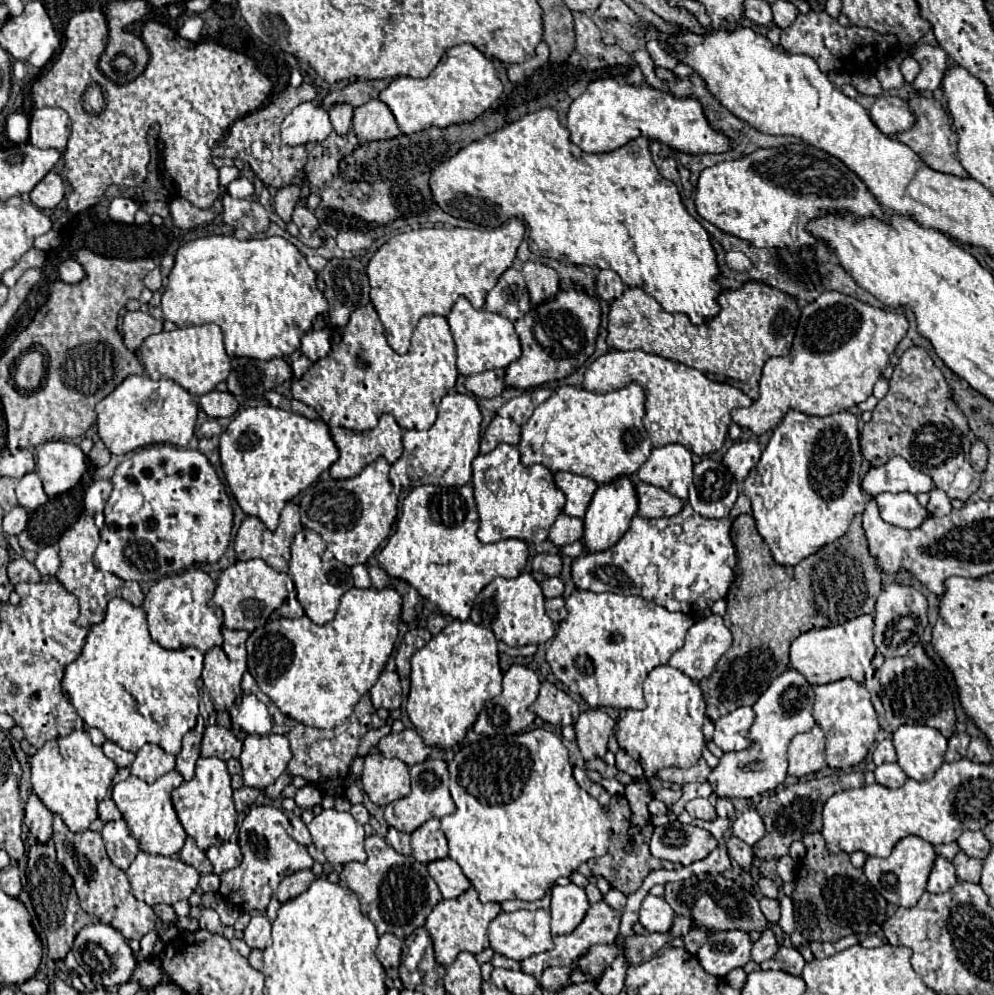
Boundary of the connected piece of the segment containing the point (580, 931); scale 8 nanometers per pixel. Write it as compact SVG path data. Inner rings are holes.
M602 900L592 904L588 914L584 916L584 920L578 924L578 928L570 934L562 934L562 936L554 936L554 950L548 952L548 954L537 954L526 958L520 962L522 970L524 972L530 972L530 974L538 974L540 970L544 970L546 966L550 964L560 964L560 966L570 966L576 958L580 958L592 944L610 944L616 940L618 936L618 924L620 924L620 914L616 910L612 910L610 906L606 906Z

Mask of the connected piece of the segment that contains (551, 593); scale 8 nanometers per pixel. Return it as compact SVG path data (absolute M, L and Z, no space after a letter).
M546 578L540 586L542 586L542 592L546 598L562 596L562 592L564 592L564 582L560 578Z

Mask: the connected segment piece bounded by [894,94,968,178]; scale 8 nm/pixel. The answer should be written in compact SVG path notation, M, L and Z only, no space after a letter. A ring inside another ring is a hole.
M916 94L914 98L908 100L908 108L910 112L914 114L914 126L910 130L904 130L904 132L898 132L894 134L894 138L906 146L910 146L926 166L930 166L932 170L936 172L942 172L942 174L952 174L952 176L958 176L958 178L966 178L966 170L960 166L958 162L958 156L954 156L954 148L956 148L956 142L958 142L958 134L952 130L952 124L950 124L950 116L946 114L946 110L942 108L942 102L936 100L934 96L924 96L924 94Z

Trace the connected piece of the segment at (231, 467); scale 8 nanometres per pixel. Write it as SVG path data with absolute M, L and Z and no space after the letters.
M274 406L242 410L220 438L220 460L232 494L244 514L258 516L270 530L278 526L284 502L308 488L338 456L330 428L320 418L306 418Z

